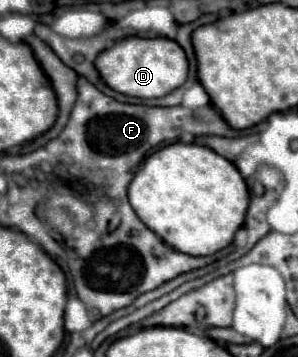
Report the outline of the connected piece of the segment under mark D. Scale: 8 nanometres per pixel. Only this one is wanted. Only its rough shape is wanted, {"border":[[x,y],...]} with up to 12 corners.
{"border":[[125,37],[99,53],[105,83],[129,97],[163,97],[189,61],[167,37]]}

